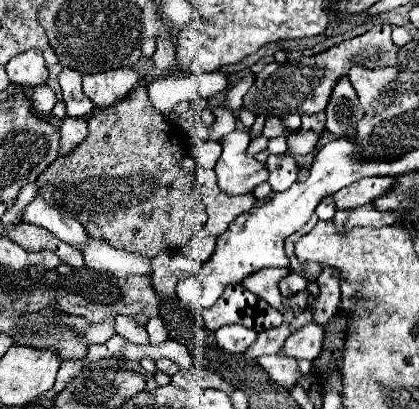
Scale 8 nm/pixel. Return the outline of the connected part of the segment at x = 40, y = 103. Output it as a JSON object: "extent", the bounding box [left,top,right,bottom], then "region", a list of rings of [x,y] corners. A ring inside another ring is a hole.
{"extent":[32,84,56,116],"region":[[[42,84],[42,86],[36,86],[36,88],[34,88],[32,104],[34,104],[36,114],[40,114],[40,116],[50,116],[50,112],[52,112],[52,108],[54,108],[56,102],[55,93],[50,90],[50,86]]]}

